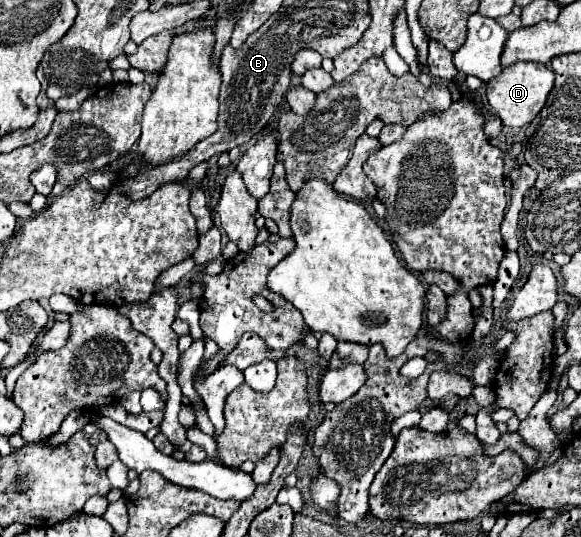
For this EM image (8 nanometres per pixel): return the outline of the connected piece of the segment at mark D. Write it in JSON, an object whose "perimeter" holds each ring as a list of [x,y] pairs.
{"perimeter":[[[514,63],[504,67],[500,75],[486,83],[486,97],[492,111],[500,117],[506,127],[526,127],[544,107],[548,93],[554,85],[554,73],[542,63]]]}

